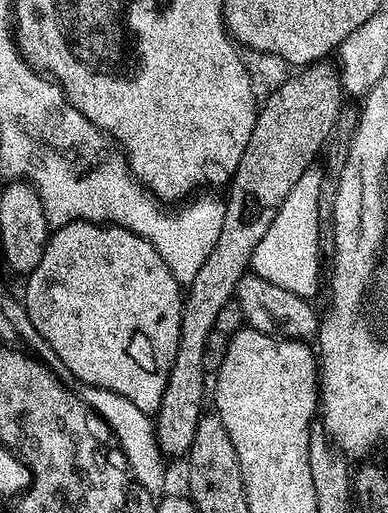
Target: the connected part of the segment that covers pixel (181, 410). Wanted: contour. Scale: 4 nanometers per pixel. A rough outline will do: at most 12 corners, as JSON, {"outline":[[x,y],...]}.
{"outline":[[339,70],[263,100],[222,233],[186,287],[160,408],[164,457],[192,448],[202,349],[255,247],[341,113]]}

